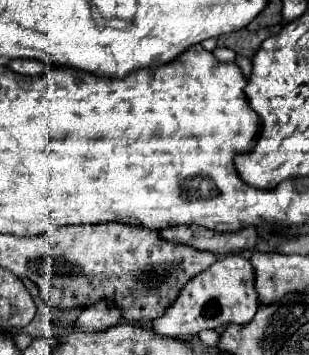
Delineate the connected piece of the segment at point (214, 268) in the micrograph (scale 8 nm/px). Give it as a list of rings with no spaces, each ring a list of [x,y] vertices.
[[[227,255],[215,261],[209,269],[201,271],[181,289],[179,297],[165,311],[165,315],[153,321],[153,331],[163,337],[181,339],[187,335],[197,335],[203,329],[217,329],[229,323],[245,325],[253,319],[257,309],[259,299],[253,289],[253,265],[241,255]]]

